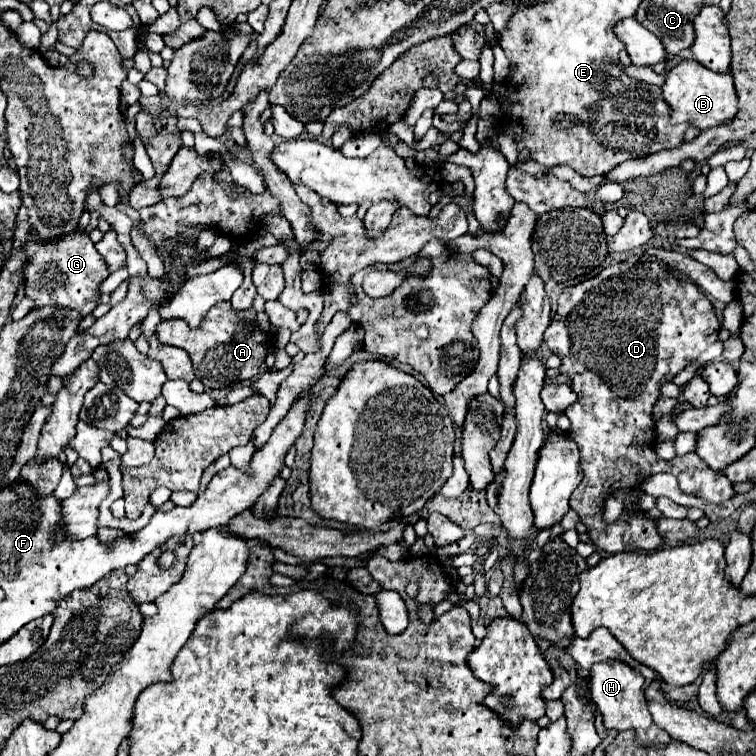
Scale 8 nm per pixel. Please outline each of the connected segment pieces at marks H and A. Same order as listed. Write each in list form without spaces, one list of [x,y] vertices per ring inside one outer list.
[[[605,661],[591,667],[591,699],[595,701],[597,711],[603,715],[605,727],[615,731],[633,729],[635,741],[639,745],[667,745],[671,739],[653,723],[641,685],[643,677],[639,677],[629,665],[623,665],[621,661]]]
[[[229,301],[213,305],[201,319],[197,327],[189,327],[183,319],[161,321],[157,325],[157,335],[163,345],[175,345],[189,353],[195,369],[195,377],[207,389],[221,389],[229,383],[251,381],[265,363],[267,353],[273,347],[273,335],[265,333],[257,323],[257,311],[251,307],[247,311],[235,311]]]

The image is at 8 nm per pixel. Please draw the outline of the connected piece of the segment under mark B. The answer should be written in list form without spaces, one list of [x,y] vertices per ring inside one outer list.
[[[681,61],[673,67],[665,79],[663,99],[671,107],[671,125],[691,123],[699,131],[731,121],[737,113],[737,93],[731,73],[715,73],[699,65],[697,61]]]

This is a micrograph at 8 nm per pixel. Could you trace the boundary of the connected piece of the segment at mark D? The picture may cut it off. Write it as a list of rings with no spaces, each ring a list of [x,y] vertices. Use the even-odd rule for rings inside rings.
[[[615,263],[603,269],[597,277],[587,279],[579,285],[565,287],[559,303],[557,313],[551,325],[545,331],[547,347],[561,357],[559,373],[571,379],[571,389],[577,393],[577,401],[565,409],[565,415],[571,421],[571,427],[565,431],[571,437],[579,451],[581,451],[581,467],[583,467],[583,481],[571,495],[571,509],[577,511],[581,523],[587,527],[591,543],[605,551],[605,553],[621,553],[621,551],[655,551],[665,541],[658,533],[656,521],[641,515],[637,499],[641,497],[643,489],[641,483],[651,477],[651,471],[667,471],[677,477],[679,489],[687,495],[701,497],[709,503],[723,503],[735,495],[731,481],[703,463],[703,459],[695,453],[687,453],[683,457],[675,457],[665,461],[657,457],[655,445],[655,419],[653,419],[653,405],[661,397],[659,389],[663,383],[673,381],[673,377],[685,369],[695,357],[699,357],[711,343],[717,341],[721,323],[709,303],[709,299],[701,293],[697,285],[691,281],[679,281],[669,275],[665,265],[659,263],[639,263],[629,267],[625,263]],[[621,491],[629,493],[623,501],[623,515],[615,523],[607,525],[603,519],[605,501],[609,497],[617,497]]]

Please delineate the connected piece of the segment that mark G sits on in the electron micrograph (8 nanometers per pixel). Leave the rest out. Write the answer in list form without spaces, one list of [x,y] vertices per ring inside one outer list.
[[[69,233],[59,241],[29,241],[25,245],[29,261],[25,263],[25,295],[35,301],[37,307],[69,307],[83,317],[89,315],[101,299],[101,283],[109,277],[107,263],[99,257],[93,241],[87,233]]]

